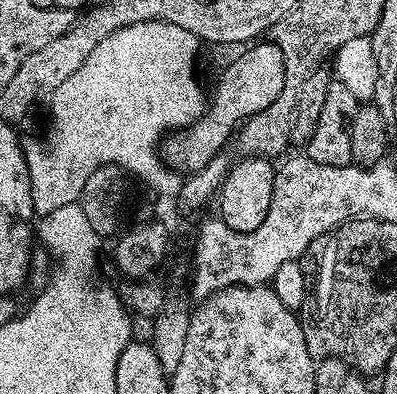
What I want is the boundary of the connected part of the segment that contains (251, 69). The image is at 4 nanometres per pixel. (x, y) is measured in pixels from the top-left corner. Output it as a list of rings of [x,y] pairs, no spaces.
[[[261,39],[238,53],[241,54],[222,71],[205,112],[184,131],[170,132],[164,138],[163,160],[170,169],[185,175],[201,169],[230,144],[231,134],[246,118],[266,110],[278,98],[284,85],[283,51],[269,39]]]

